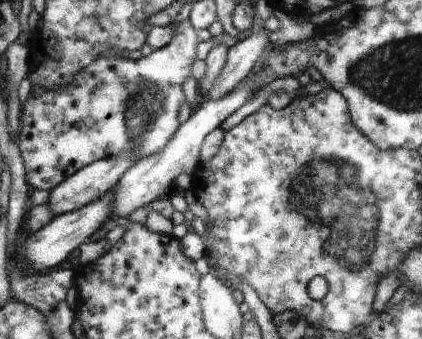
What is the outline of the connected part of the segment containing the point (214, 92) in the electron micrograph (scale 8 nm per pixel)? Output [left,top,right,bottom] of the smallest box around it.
[206,32,269,100]

